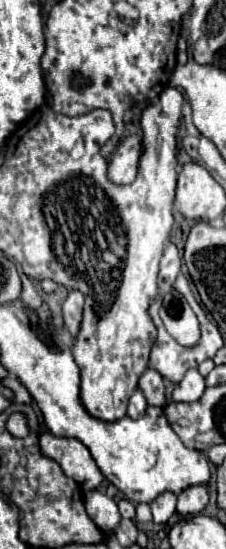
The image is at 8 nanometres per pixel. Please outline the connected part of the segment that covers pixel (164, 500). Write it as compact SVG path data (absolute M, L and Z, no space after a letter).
M170 492L160 494L160 496L150 504L150 508L152 508L154 522L156 522L156 524L166 524L166 522L174 516L174 512L176 512L176 496L170 494Z

